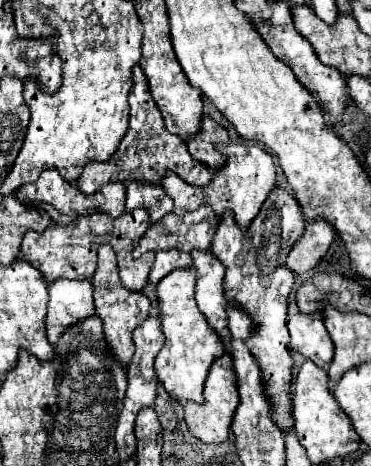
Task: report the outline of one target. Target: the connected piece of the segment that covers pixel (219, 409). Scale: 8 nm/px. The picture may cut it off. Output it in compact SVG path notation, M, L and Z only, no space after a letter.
M223 354L221 358L217 358L209 370L207 382L205 382L205 404L195 404L195 402L187 402L185 404L185 420L189 426L189 432L193 436L197 436L197 440L205 442L205 444L221 444L227 440L229 436L229 426L233 420L233 414L237 410L239 404L239 396L237 396L237 376L233 376L233 362L229 354Z

